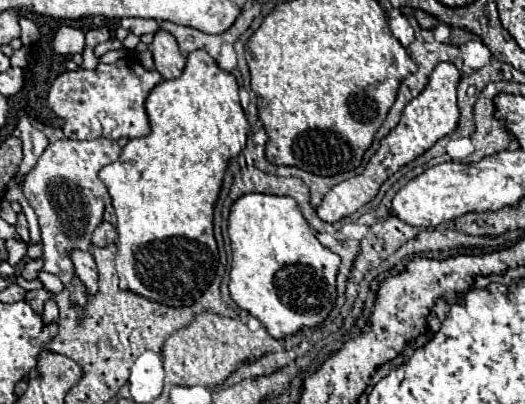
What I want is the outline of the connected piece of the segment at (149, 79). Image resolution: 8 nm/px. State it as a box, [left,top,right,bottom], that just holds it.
[49,58,161,140]

